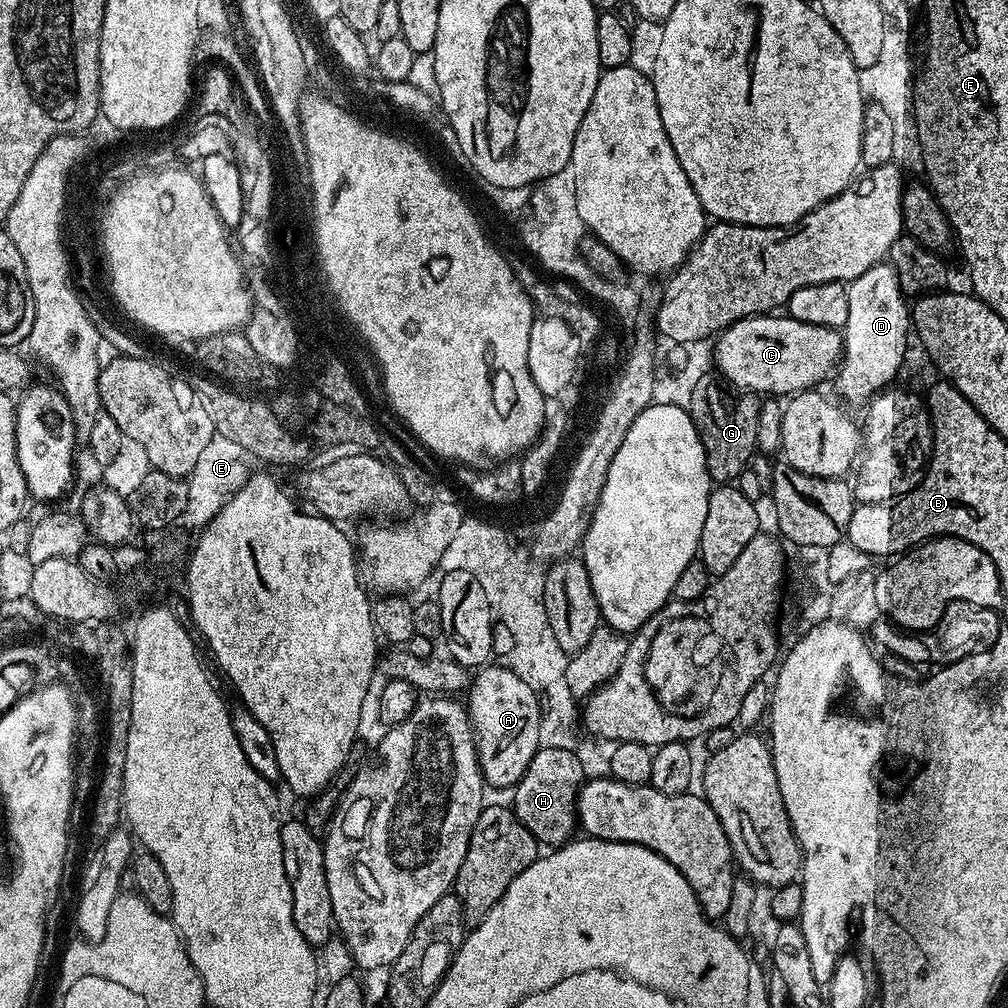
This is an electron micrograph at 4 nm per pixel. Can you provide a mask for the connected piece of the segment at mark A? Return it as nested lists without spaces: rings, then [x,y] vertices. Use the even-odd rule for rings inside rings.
[[[492,662],[487,666],[481,667],[479,671],[472,677],[471,685],[466,693],[466,707],[468,710],[468,719],[472,722],[472,730],[476,737],[476,757],[480,763],[480,773],[484,776],[485,785],[491,786],[492,784],[496,788],[505,788],[505,790],[511,789],[522,778],[522,774],[526,774],[526,766],[530,766],[530,762],[534,758],[534,754],[539,750],[539,724],[541,714],[541,701],[537,698],[526,682],[522,682],[522,678],[518,674],[511,671],[507,666],[501,666],[499,663]]]

